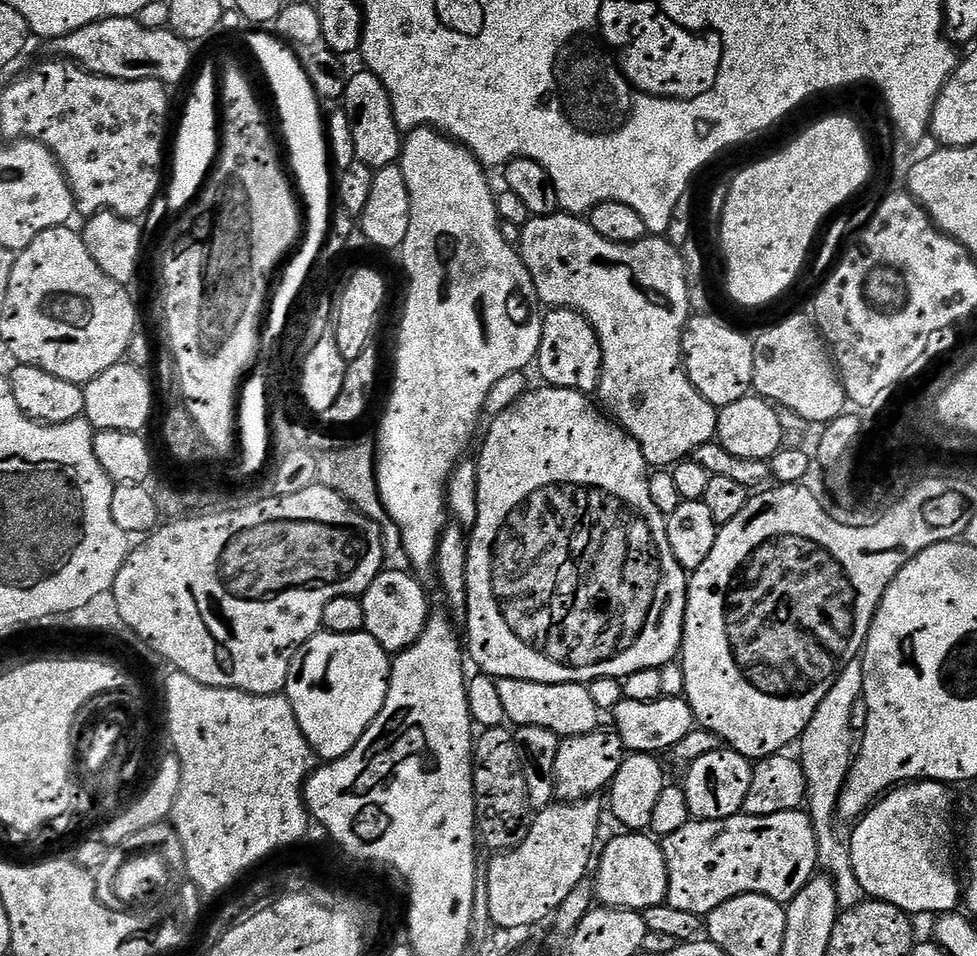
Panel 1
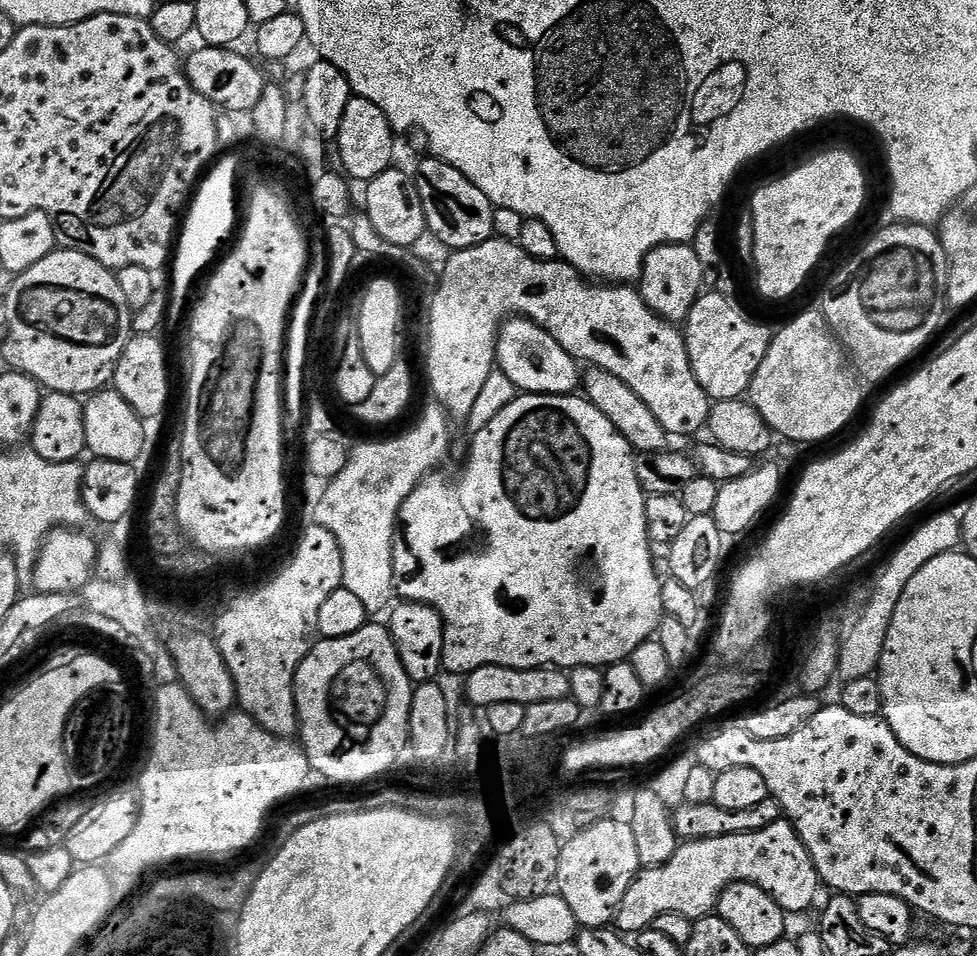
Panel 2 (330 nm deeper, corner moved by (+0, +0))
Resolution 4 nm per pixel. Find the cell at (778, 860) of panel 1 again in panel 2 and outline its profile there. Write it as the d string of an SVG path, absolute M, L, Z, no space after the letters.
M781 818L757 832L683 841L670 862L643 869L637 875L618 906L615 927L621 933L635 934L653 927L662 914L682 914L693 922L701 920L717 911L720 895L738 882L750 882L766 890L788 914L806 911L822 889L818 870L800 835L787 819Z

